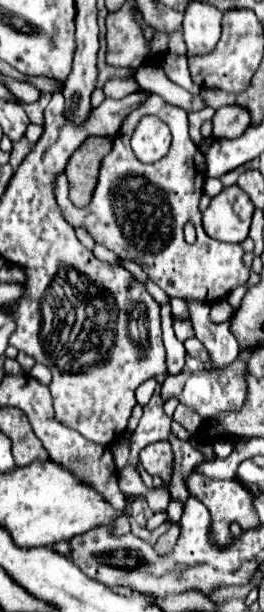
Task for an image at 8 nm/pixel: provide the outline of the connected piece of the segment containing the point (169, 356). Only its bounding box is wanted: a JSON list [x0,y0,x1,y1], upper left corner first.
[161,306,185,374]

